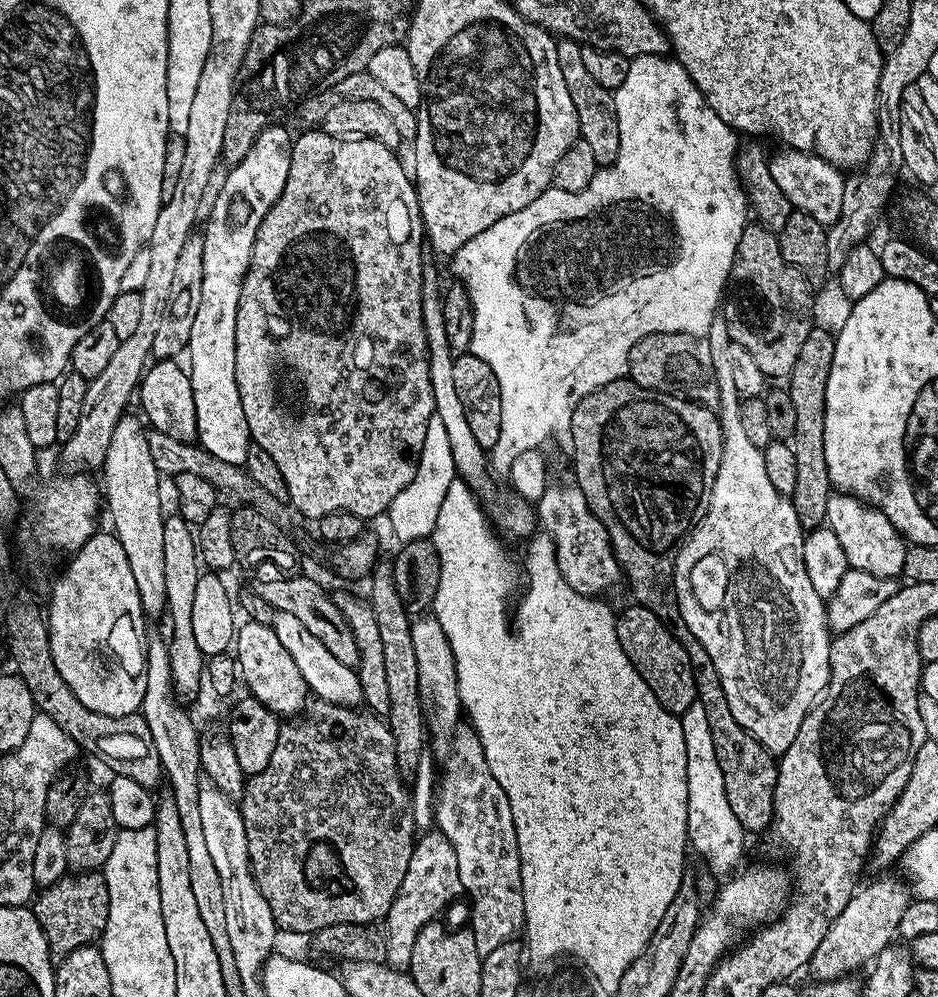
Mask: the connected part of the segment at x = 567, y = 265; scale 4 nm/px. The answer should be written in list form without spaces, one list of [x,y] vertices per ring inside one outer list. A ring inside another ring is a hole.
[[[634,56],[628,62],[628,77],[622,86],[614,90],[616,113],[620,123],[620,141],[616,161],[607,166],[597,167],[594,178],[582,190],[563,192],[557,188],[543,192],[530,206],[522,206],[514,214],[506,214],[490,230],[482,230],[470,242],[466,242],[450,257],[452,272],[457,281],[464,285],[470,294],[474,310],[474,334],[472,335],[471,355],[482,358],[498,378],[499,404],[502,406],[498,440],[490,454],[493,473],[506,475],[512,468],[512,484],[515,495],[520,499],[535,502],[542,498],[548,489],[548,464],[540,452],[535,452],[539,444],[544,444],[548,436],[569,427],[572,411],[594,390],[610,382],[621,379],[628,371],[628,355],[642,338],[659,332],[681,332],[707,337],[710,322],[721,311],[722,297],[726,292],[728,277],[732,274],[734,254],[738,250],[738,238],[746,223],[746,197],[744,186],[738,175],[737,133],[706,102],[690,74],[680,65],[679,60],[663,56]]]

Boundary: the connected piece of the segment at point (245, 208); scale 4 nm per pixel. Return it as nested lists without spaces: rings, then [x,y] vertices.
[[[272,122],[267,128],[264,128],[258,134],[258,138],[250,146],[250,150],[242,158],[242,162],[231,165],[226,184],[222,186],[222,192],[218,195],[218,202],[214,202],[214,210],[208,212],[208,219],[203,225],[202,235],[204,238],[204,249],[202,250],[202,302],[198,302],[198,314],[194,314],[194,327],[190,329],[190,342],[186,349],[186,357],[192,363],[192,369],[188,372],[188,380],[192,383],[190,387],[190,398],[194,402],[194,410],[196,411],[196,436],[198,437],[199,447],[205,448],[207,452],[214,458],[218,458],[222,462],[230,462],[231,464],[239,464],[244,466],[247,462],[247,450],[250,443],[248,427],[246,426],[246,414],[242,414],[242,398],[238,394],[238,382],[236,381],[236,315],[238,314],[238,298],[242,294],[242,282],[246,278],[246,270],[250,266],[250,258],[254,250],[254,238],[258,234],[258,226],[262,226],[262,218],[266,218],[266,214],[270,210],[270,206],[274,206],[274,202],[278,202],[278,198],[282,194],[282,186],[286,186],[286,178],[290,174],[290,158],[292,157],[292,141],[293,133],[288,133],[286,129],[280,128],[279,123]]]

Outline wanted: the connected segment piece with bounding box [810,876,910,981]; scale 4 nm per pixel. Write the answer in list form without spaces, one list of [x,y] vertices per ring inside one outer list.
[[[888,876],[885,880],[876,880],[852,893],[850,902],[846,902],[846,910],[834,918],[830,930],[826,930],[826,938],[822,938],[822,946],[814,950],[810,961],[810,969],[817,981],[838,980],[847,977],[855,968],[871,965],[878,953],[897,939],[902,910],[906,910],[910,892]]]

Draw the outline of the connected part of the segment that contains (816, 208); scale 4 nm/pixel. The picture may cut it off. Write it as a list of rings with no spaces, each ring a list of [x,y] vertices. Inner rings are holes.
[[[781,147],[781,152],[767,157],[770,178],[774,178],[778,190],[786,194],[793,209],[810,214],[814,222],[825,226],[838,222],[842,214],[842,194],[844,193],[845,173],[821,156],[813,156],[807,152],[798,152],[795,148]]]

